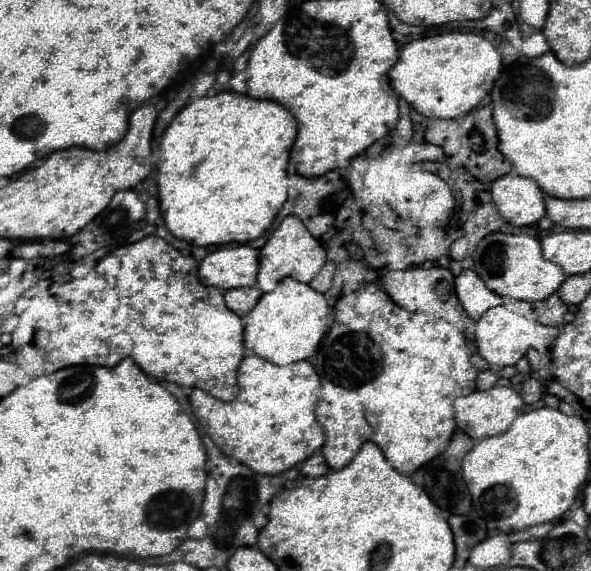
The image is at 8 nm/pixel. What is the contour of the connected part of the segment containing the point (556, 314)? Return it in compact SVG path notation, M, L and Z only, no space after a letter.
M551 295L539 303L523 303L523 313L533 313L537 321L545 325L561 325L567 305L559 299L559 295Z

